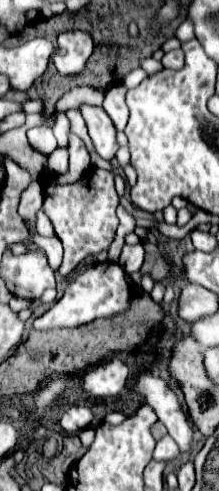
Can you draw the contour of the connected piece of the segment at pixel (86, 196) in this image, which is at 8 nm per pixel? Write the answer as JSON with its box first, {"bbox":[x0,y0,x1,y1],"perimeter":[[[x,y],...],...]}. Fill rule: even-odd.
{"bbox":[45,168,119,276],"perimeter":[[[91,168],[89,174],[81,180],[77,180],[75,184],[51,184],[47,182],[45,186],[45,214],[49,216],[57,238],[63,242],[65,254],[63,254],[63,262],[57,270],[57,274],[67,276],[69,272],[73,272],[77,268],[77,264],[89,256],[89,254],[99,254],[103,250],[109,248],[109,244],[115,238],[115,230],[119,226],[119,220],[115,216],[115,208],[119,206],[119,198],[115,192],[115,184],[113,184],[113,176],[111,172],[99,170],[99,168]],[[95,174],[95,188],[91,186],[91,176]]]}

